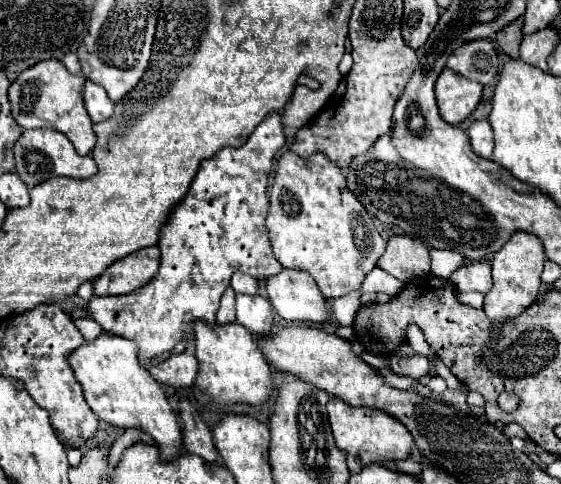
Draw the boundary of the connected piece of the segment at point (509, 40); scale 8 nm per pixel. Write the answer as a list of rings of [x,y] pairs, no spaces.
[[[518,17],[516,21],[512,21],[508,27],[502,27],[498,33],[496,33],[496,43],[500,45],[500,49],[512,57],[512,59],[518,59],[518,47],[520,47],[520,41],[522,41],[522,19]]]

